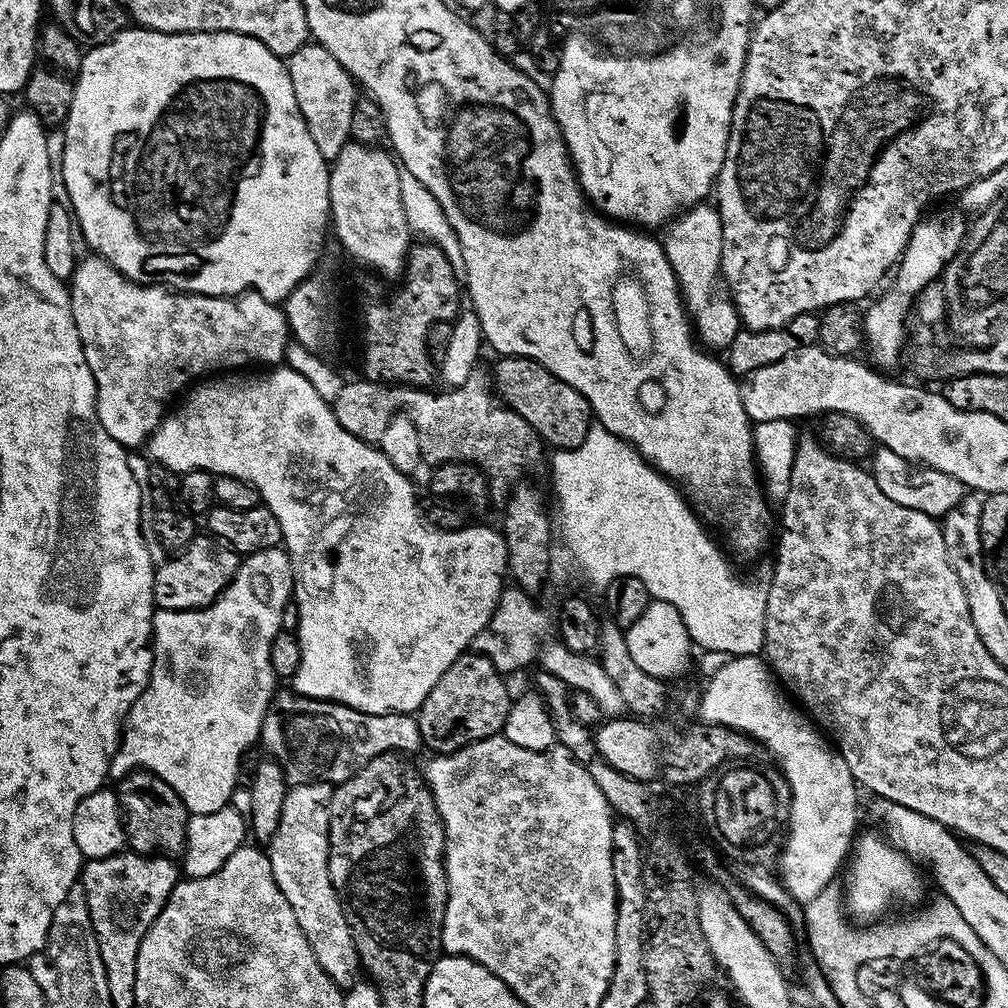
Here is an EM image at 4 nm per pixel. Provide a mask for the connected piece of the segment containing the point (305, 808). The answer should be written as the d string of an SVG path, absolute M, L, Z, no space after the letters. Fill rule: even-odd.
M298 784L289 787L286 802L282 806L282 818L278 822L278 830L274 830L274 838L267 841L266 851L270 858L270 870L274 870L274 882L278 882L278 890L286 894L286 902L290 902L290 910L294 910L294 918L298 918L298 926L302 926L302 934L306 934L306 942L310 942L314 958L318 958L318 966L322 966L322 970L330 974L335 984L351 986L357 983L356 971L359 973L362 965L340 899L330 882L328 805L332 803L333 791L331 784Z

